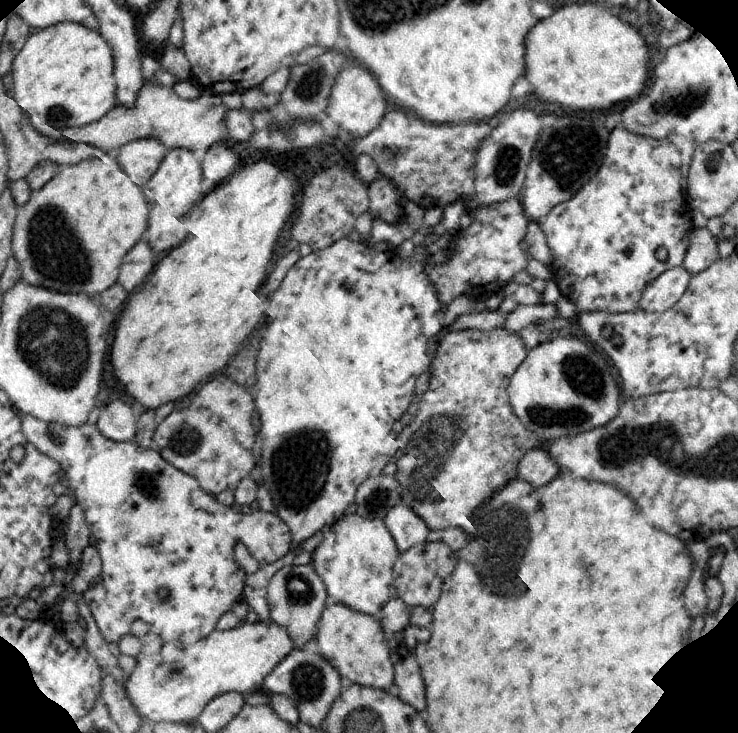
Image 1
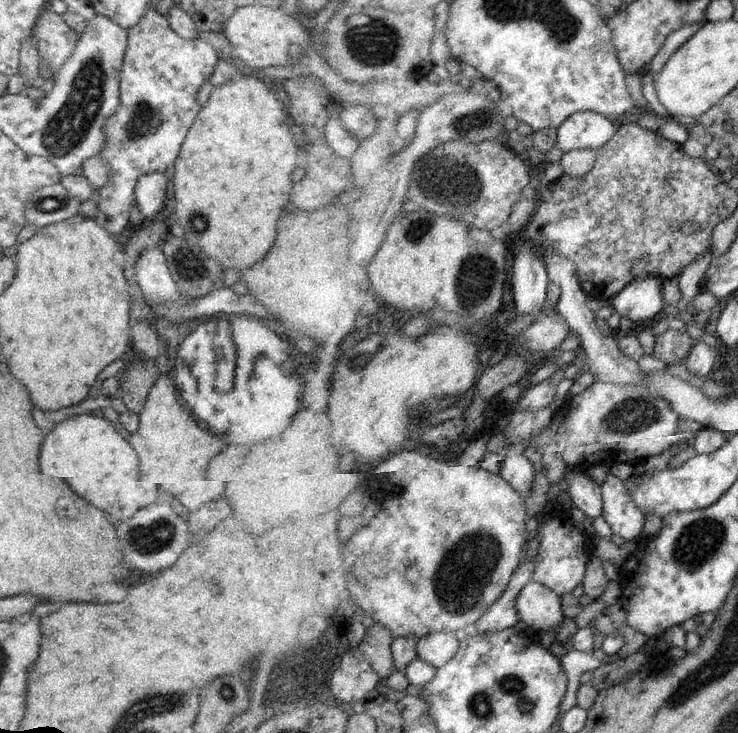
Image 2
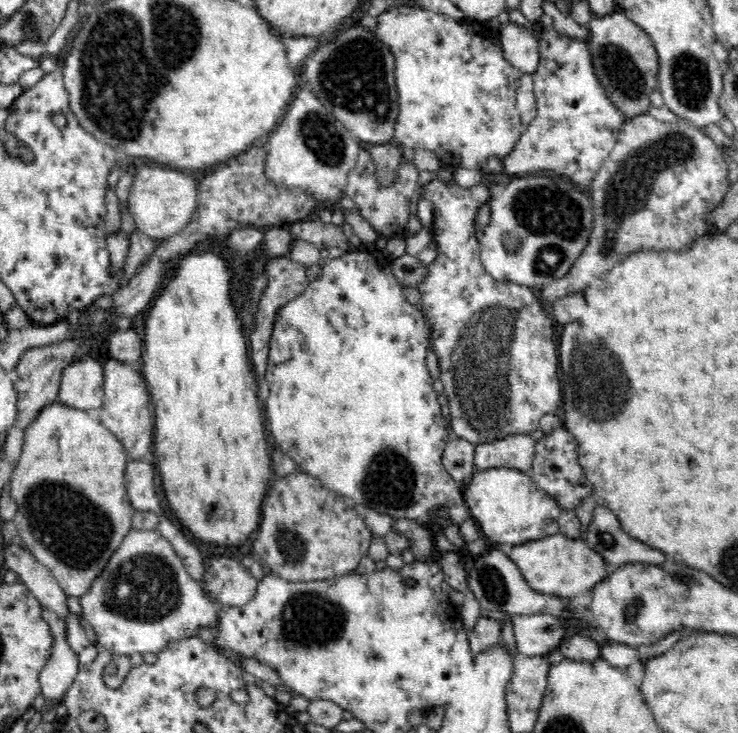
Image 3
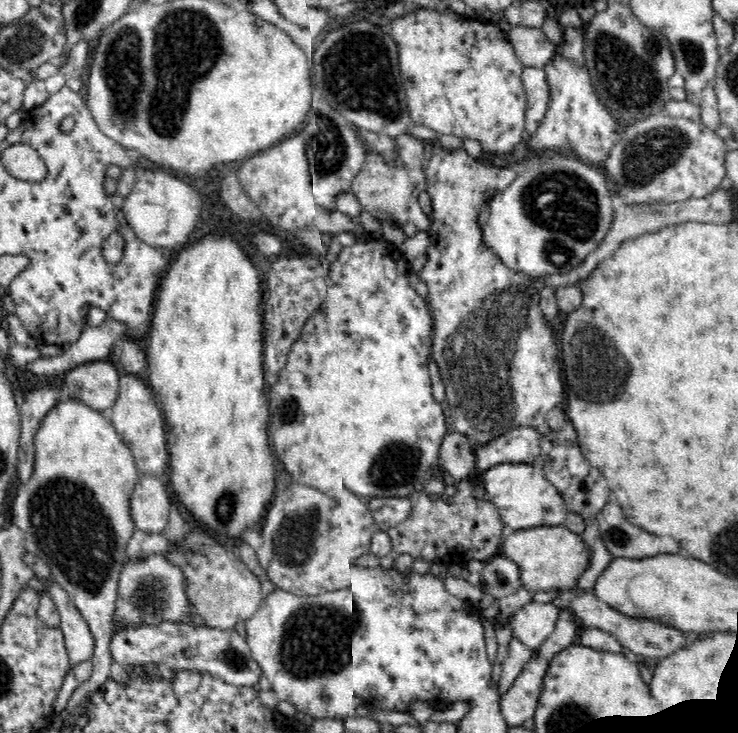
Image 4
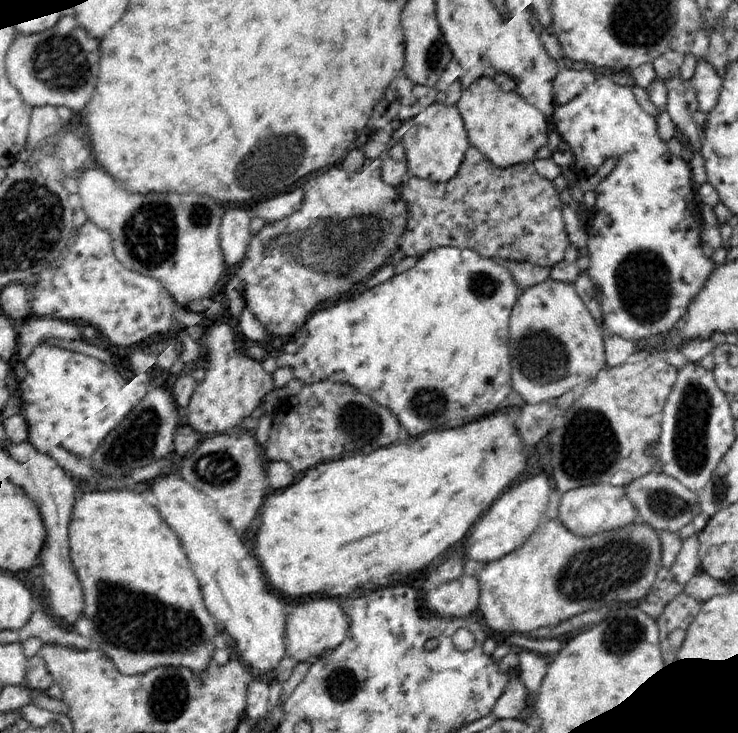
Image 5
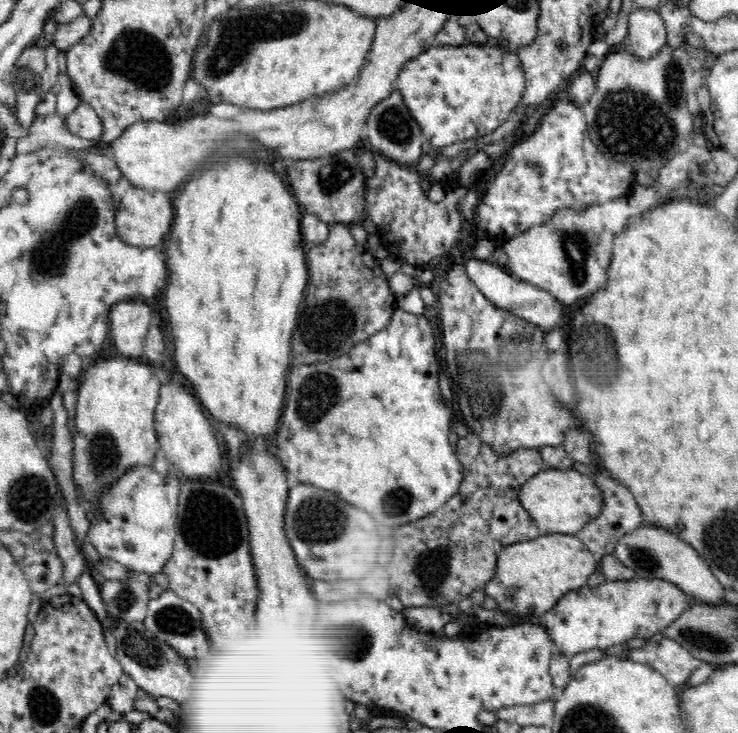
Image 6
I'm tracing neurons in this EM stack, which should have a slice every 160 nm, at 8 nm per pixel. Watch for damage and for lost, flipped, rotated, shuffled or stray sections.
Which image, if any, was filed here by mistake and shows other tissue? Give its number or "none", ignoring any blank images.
2

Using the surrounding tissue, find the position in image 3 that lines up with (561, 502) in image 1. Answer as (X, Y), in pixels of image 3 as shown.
(608, 311)

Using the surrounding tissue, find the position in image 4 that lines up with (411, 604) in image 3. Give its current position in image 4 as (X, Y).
(411, 593)

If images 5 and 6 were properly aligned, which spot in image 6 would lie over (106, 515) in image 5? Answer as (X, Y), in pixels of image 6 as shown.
(329, 56)

